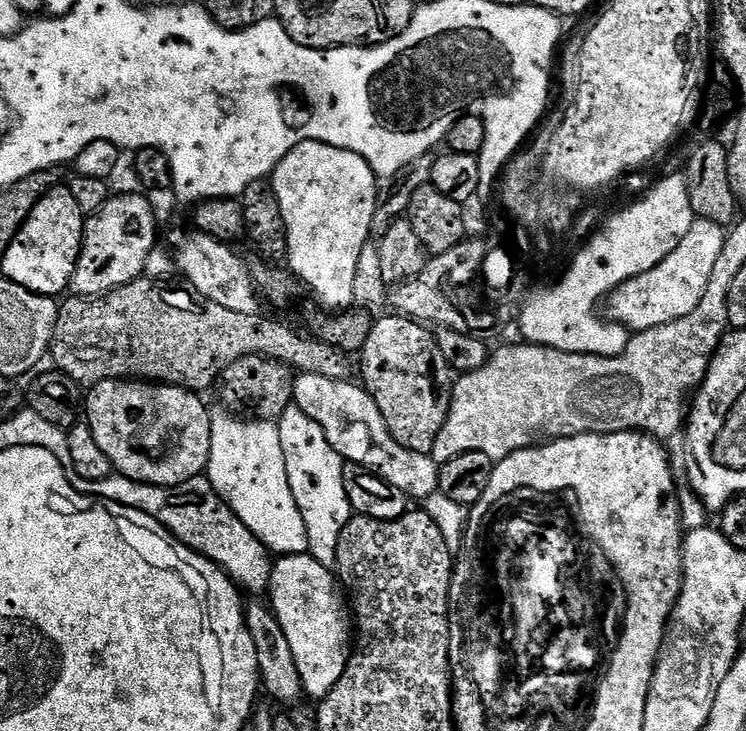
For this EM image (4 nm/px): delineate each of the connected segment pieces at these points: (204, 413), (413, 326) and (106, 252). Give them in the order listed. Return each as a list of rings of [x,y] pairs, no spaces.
[[[107,380],[93,384],[86,392],[86,422],[94,430],[94,439],[102,446],[102,454],[110,458],[119,475],[129,476],[140,484],[153,484],[159,488],[173,488],[193,480],[207,469],[210,458],[213,413],[203,404],[201,397],[187,388],[174,388],[171,384],[137,382],[134,380]]]
[[[391,315],[373,323],[370,338],[359,353],[358,368],[364,371],[362,387],[374,398],[393,438],[406,450],[428,454],[448,417],[454,373],[442,358],[435,335],[427,332],[423,323]]]
[[[113,195],[101,205],[99,212],[87,217],[80,257],[72,275],[71,291],[77,296],[103,294],[121,288],[131,280],[141,279],[145,275],[149,260],[154,255],[152,247],[156,244],[156,228],[158,228],[158,221],[147,195]]]

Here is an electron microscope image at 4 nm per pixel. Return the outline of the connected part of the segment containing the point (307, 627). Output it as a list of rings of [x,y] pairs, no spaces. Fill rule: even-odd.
[[[309,554],[281,556],[272,565],[266,596],[272,613],[278,618],[278,626],[282,626],[282,634],[286,634],[286,642],[290,642],[290,654],[294,654],[294,666],[298,670],[298,678],[302,678],[304,696],[316,702],[323,700],[334,686],[338,686],[338,678],[342,678],[354,651],[354,616],[337,573],[322,566]]]

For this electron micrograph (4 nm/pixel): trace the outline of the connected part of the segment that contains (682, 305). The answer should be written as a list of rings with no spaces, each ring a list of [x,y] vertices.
[[[699,218],[693,219],[686,238],[682,238],[682,242],[674,246],[674,250],[662,263],[654,270],[646,270],[646,274],[638,274],[638,278],[630,278],[606,297],[607,319],[628,329],[629,333],[635,334],[650,330],[654,326],[666,326],[670,322],[678,322],[678,318],[686,318],[686,314],[698,310],[698,302],[702,302],[706,294],[706,286],[710,286],[710,274],[714,274],[714,265],[722,254],[725,235],[725,225]]]

